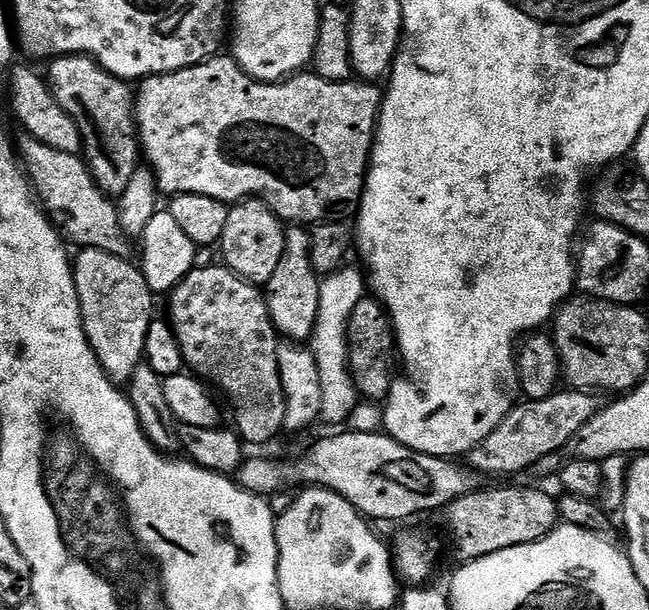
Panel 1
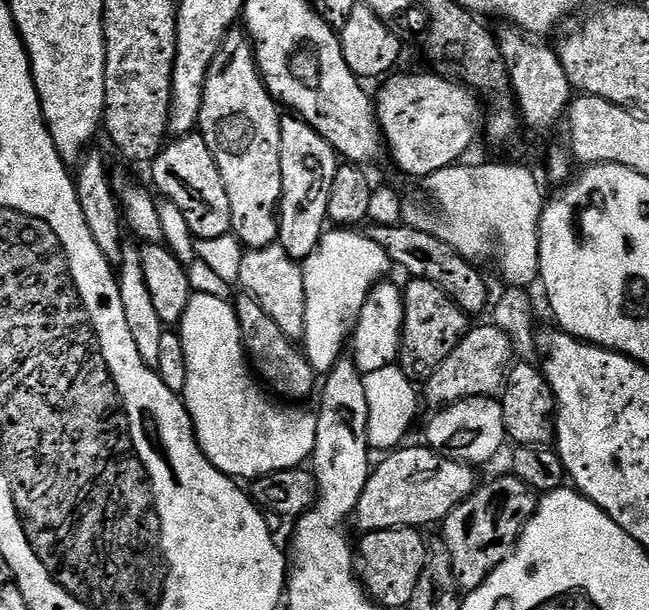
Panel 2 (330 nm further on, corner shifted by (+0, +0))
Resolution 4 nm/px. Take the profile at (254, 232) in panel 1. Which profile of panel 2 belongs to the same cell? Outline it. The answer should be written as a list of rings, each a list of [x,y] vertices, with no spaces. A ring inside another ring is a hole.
[[[233,30],[224,37],[222,46],[218,54],[214,54],[214,62],[210,62],[210,70],[206,74],[206,86],[204,87],[204,97],[202,98],[202,110],[200,111],[200,123],[198,125],[198,135],[210,146],[210,154],[214,154],[214,162],[218,162],[218,174],[222,174],[222,182],[226,182],[226,194],[230,197],[230,216],[232,218],[231,235],[240,241],[245,249],[265,248],[277,243],[280,238],[280,195],[282,194],[282,130],[280,121],[282,119],[281,105],[276,103],[275,98],[268,92],[268,87],[264,85],[264,79],[260,77],[260,67],[256,64],[256,50],[251,36],[244,30]]]

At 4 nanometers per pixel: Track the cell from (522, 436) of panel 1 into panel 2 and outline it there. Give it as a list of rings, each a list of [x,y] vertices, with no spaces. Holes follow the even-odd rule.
[[[401,446],[385,455],[380,465],[371,469],[366,490],[362,490],[362,498],[358,498],[358,506],[354,513],[354,524],[360,527],[361,533],[390,530],[391,528],[414,528],[424,530],[427,524],[439,525],[458,507],[466,497],[472,495],[478,487],[478,479],[473,465],[463,464],[443,456],[433,448],[408,448]]]

